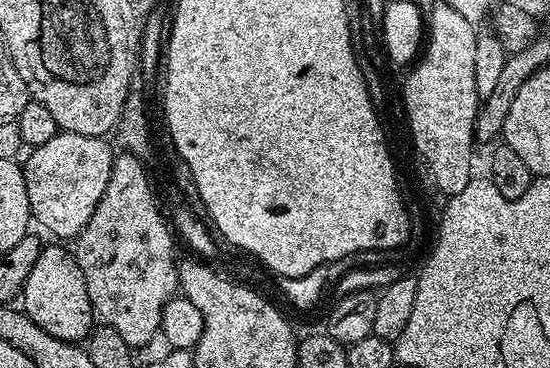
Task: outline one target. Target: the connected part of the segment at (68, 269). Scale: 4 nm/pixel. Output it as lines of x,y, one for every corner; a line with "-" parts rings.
46,245
41,251
39,260
35,260
35,268
27,276
23,287
23,309
28,318
35,320
43,332
51,332
59,340
67,340
78,344
88,339
95,326
93,305
87,296
87,284
83,280
83,272
79,272
79,264
72,253
64,250
64,245

